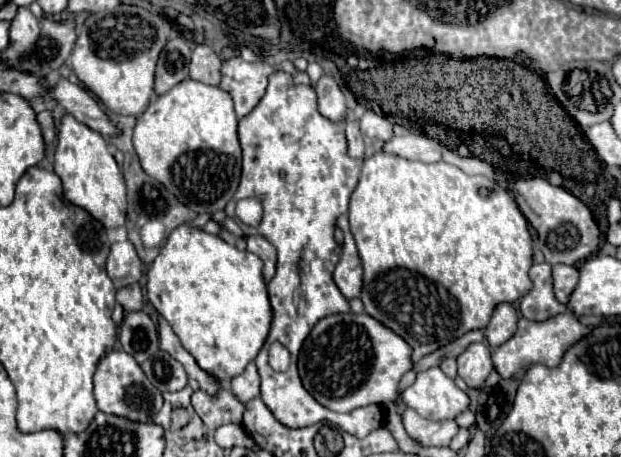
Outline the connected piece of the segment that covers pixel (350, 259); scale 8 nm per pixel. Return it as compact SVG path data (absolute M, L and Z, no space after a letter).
M347 215L338 217L336 225L344 232L344 248L340 254L340 260L334 268L334 282L338 286L338 290L350 300L360 296L360 288L362 288L362 264L354 246L354 238L349 228Z

